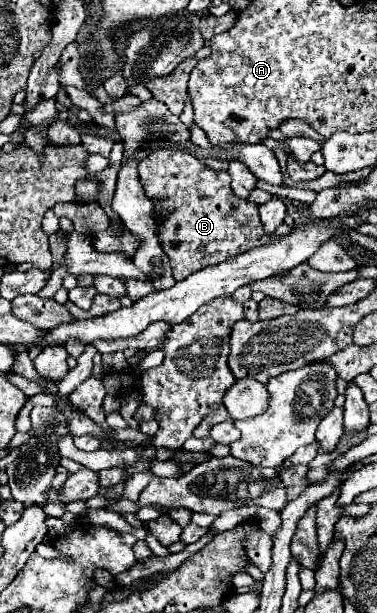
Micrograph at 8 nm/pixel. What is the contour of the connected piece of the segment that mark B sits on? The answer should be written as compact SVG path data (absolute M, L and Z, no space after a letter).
M180 148L152 152L138 164L138 172L146 196L160 208L160 246L170 258L176 280L188 278L202 268L226 262L242 252L266 246L294 232L294 224L282 222L268 234L260 220L258 206L232 192L228 172L214 172Z

